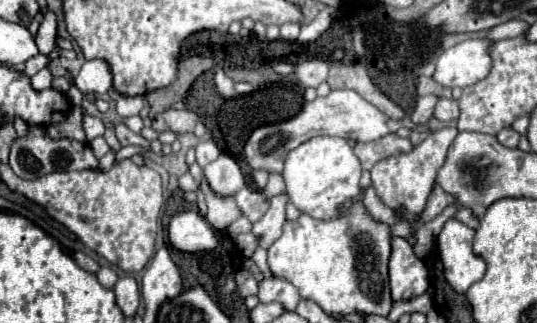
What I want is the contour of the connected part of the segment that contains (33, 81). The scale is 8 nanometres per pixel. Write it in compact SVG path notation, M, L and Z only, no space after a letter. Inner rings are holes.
M44 67L42 71L38 71L34 77L30 77L30 85L34 87L34 91L42 91L48 89L52 83L52 73L48 71L48 67Z

